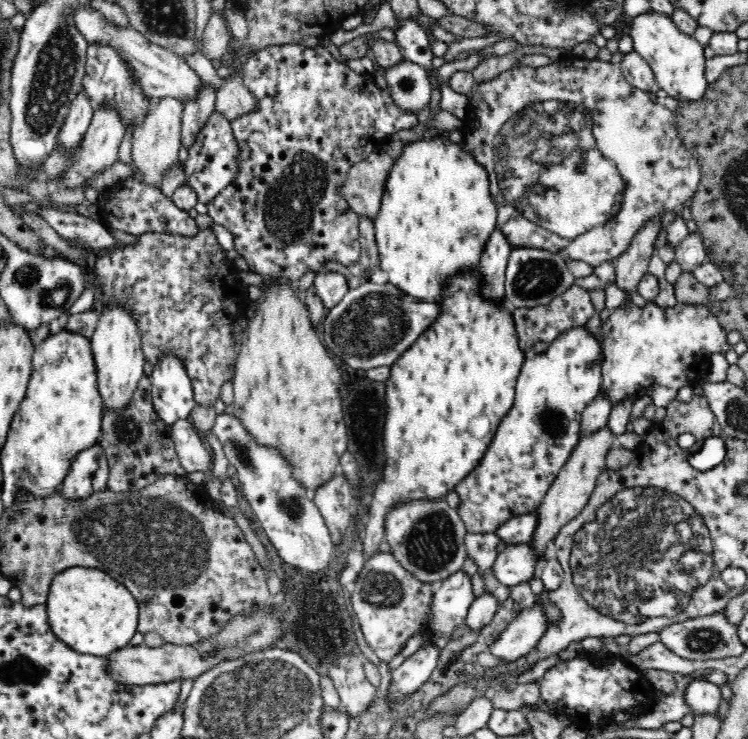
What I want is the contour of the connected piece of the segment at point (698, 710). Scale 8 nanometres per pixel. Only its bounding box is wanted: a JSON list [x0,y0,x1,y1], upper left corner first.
[684,679,722,716]

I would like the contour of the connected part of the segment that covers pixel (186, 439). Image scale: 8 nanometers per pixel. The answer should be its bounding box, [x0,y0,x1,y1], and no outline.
[169,418,213,474]

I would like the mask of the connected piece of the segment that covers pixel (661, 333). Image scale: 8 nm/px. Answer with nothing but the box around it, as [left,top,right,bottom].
[599,281,732,408]

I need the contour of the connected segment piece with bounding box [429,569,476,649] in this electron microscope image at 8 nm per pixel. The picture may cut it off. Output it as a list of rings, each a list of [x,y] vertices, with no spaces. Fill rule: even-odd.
[[[460,569],[447,576],[441,588],[432,598],[432,618],[430,618],[430,635],[433,644],[443,649],[449,644],[450,634],[459,620],[467,616],[470,605],[474,602],[472,577]]]

